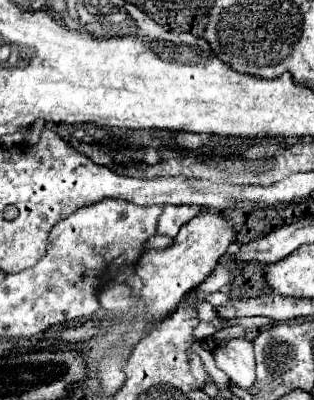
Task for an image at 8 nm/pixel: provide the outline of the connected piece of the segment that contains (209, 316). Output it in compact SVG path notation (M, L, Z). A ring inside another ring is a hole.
M206 301L200 302L197 305L197 311L198 311L198 317L200 317L200 320L204 322L211 322L214 320L222 319L218 316L214 307Z

